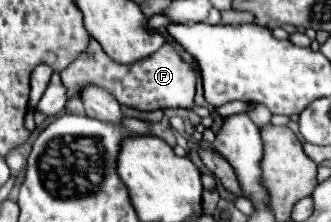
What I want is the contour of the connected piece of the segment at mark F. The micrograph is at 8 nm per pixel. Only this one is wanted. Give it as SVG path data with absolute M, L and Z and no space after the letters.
M90 36L88 48L84 50L84 54L80 54L68 68L64 68L60 76L62 76L64 86L68 88L68 96L78 94L78 90L84 84L96 84L96 86L104 86L110 94L114 94L122 106L142 110L142 112L164 110L164 108L186 108L193 110L200 117L209 116L212 110L222 117L228 117L247 111L247 104L241 101L229 102L214 108L196 106L194 103L194 92L196 92L194 62L186 62L182 54L168 42L164 43L158 52L150 54L148 58L126 66L126 64L114 62L102 50L102 46Z

